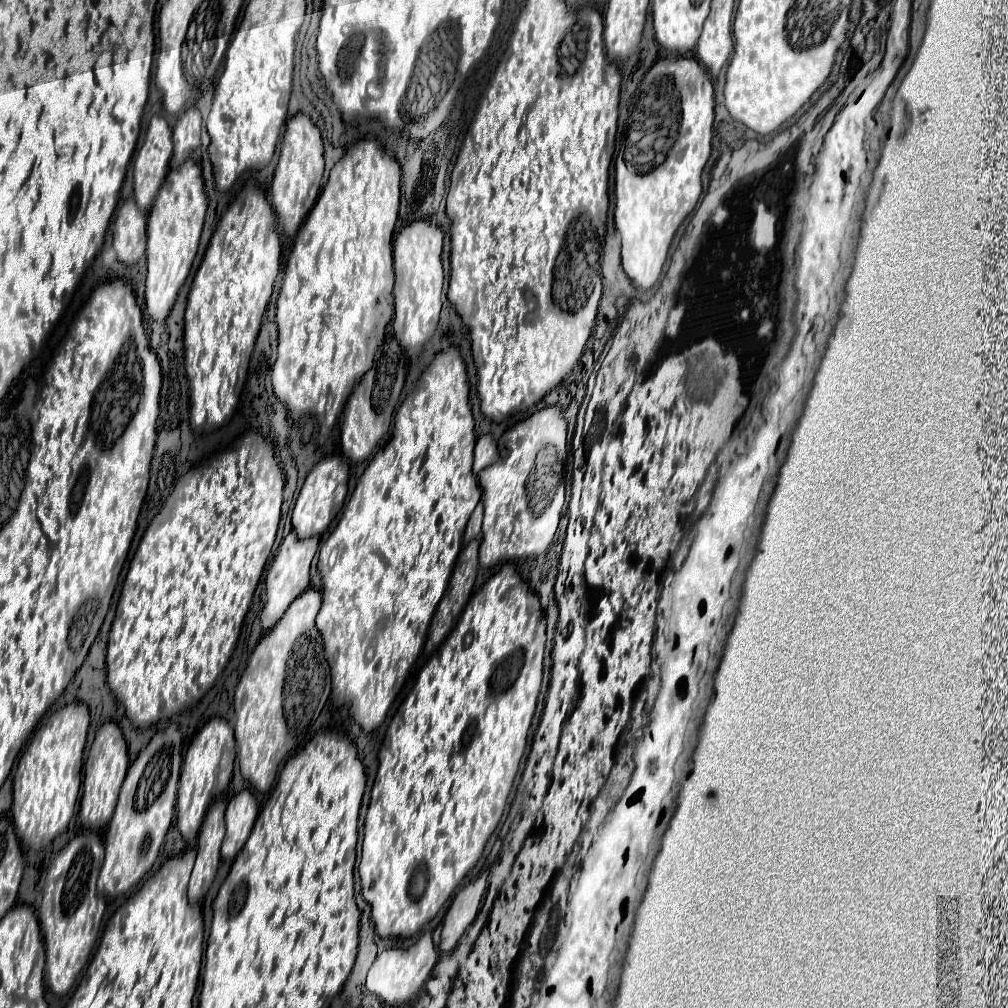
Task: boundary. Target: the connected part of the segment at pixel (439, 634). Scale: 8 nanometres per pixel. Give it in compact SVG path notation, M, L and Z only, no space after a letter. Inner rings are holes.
M473 540L457 558L448 589L432 617L432 623L428 629L428 639L426 639L426 649L436 649L446 639L450 629L454 627L456 619L473 594L471 591L475 583L477 569L478 545L476 540Z

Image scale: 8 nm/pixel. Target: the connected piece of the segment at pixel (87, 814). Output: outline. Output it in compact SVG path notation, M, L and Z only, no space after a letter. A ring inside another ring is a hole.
M106 721L98 729L88 759L84 763L84 789L80 801L80 821L84 827L104 829L108 825L114 813L118 791L126 777L126 769L128 769L128 751L126 751L126 741L122 737L122 731L114 721Z

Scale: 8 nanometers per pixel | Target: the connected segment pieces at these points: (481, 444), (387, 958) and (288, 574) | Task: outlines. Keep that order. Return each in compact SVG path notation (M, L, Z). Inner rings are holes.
M492 435L478 437L474 449L474 475L478 475L484 467L490 467L494 461L498 461L498 449Z
M426 931L408 949L386 949L386 951L382 951L368 971L366 989L390 1005L408 1005L412 999L418 997L418 993L420 993L424 981L428 979L436 961L438 961L438 951L434 949L432 933Z
M290 531L286 535L286 539L282 541L278 555L274 557L268 573L266 573L266 605L262 611L262 627L264 631L270 631L270 627L284 615L286 607L300 595L306 591L308 583L310 583L310 563L312 557L318 549L318 537L310 537L310 539L298 539L294 531Z

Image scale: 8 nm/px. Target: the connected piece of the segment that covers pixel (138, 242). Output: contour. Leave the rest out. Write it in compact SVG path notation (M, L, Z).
M126 199L116 213L114 225L114 251L126 265L134 265L146 251L146 215L136 207L134 199Z

